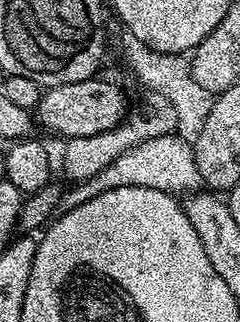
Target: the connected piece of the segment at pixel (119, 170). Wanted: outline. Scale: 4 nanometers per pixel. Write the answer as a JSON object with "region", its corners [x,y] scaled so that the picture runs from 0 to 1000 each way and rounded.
{"region":[[[717,413],[621,429],[554,463],[529,466],[504,488],[488,488],[483,500],[463,503],[388,550],[333,559],[317,575],[296,575],[296,584],[283,578],[246,615],[233,646],[221,649],[217,689],[250,683],[304,649],[354,637],[358,624],[413,612],[421,599],[488,584],[629,584],[725,606],[758,606],[754,599],[779,606],[817,596],[846,565],[833,528],[821,525],[808,453],[783,429],[771,435],[742,419]]]}

